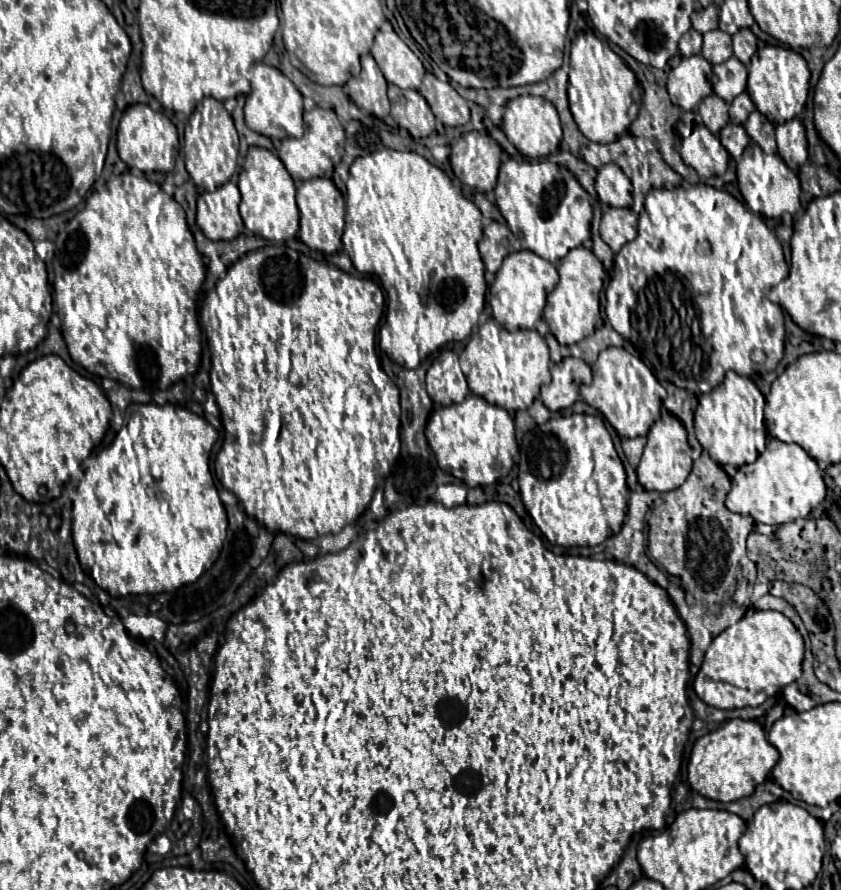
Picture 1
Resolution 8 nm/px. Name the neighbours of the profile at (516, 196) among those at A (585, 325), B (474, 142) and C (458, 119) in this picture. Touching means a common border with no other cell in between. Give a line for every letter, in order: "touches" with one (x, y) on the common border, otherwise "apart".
A: touches (568, 252)
B: touches (497, 173)
C: apart

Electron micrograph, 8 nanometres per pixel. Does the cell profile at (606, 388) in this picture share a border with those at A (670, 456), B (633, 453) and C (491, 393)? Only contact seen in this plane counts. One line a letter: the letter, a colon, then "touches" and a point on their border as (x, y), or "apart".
A: touches (654, 422)
B: touches (634, 437)
C: apart

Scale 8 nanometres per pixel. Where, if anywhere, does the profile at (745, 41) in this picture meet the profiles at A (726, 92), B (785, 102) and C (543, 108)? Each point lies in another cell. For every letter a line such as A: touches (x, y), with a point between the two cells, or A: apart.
A: touches (740, 60)
B: touches (754, 54)
C: apart

